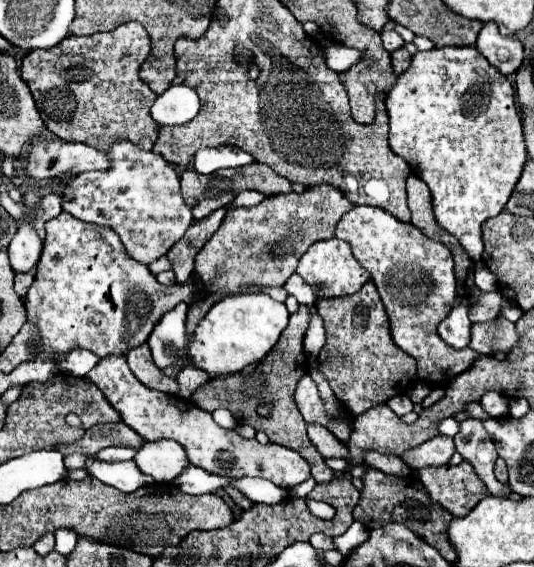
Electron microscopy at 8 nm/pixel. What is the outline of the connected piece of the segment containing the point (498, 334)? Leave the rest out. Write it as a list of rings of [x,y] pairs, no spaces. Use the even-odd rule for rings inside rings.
[[[496,317],[486,323],[472,325],[472,341],[470,347],[482,355],[496,355],[496,353],[510,353],[518,345],[518,331],[512,321],[504,317]]]

